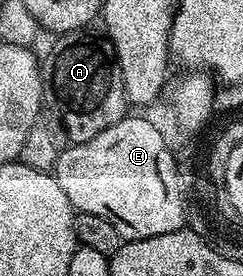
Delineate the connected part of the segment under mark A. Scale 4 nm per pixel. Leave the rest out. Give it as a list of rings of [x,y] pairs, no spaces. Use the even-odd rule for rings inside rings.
[[[76,29],[73,33],[64,33],[54,38],[51,50],[41,61],[43,75],[43,99],[52,105],[54,116],[58,117],[67,133],[68,142],[78,143],[101,135],[113,123],[122,121],[129,113],[129,102],[125,95],[125,83],[121,79],[121,67],[115,58],[115,48],[111,40],[102,32],[91,33],[87,29]]]

